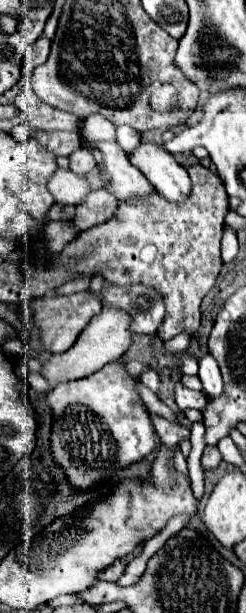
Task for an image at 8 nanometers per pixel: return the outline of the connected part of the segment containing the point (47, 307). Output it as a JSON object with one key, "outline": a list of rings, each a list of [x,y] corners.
{"outline":[[[78,292],[78,294],[70,294],[70,296],[38,298],[38,300],[30,302],[30,308],[32,308],[32,314],[34,314],[34,322],[40,328],[44,350],[48,350],[52,354],[66,352],[76,342],[76,338],[80,336],[80,332],[84,330],[88,320],[94,314],[102,312],[100,298],[96,294],[92,294],[92,292]]]}

